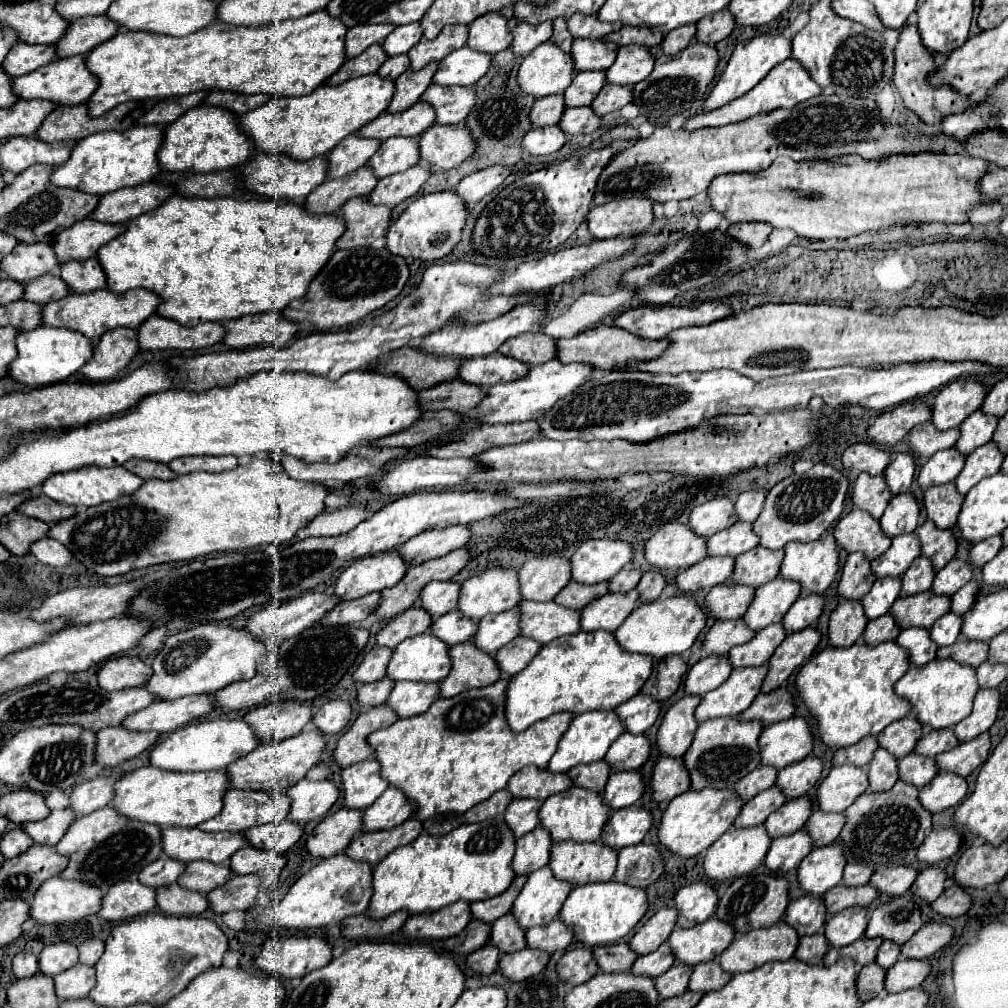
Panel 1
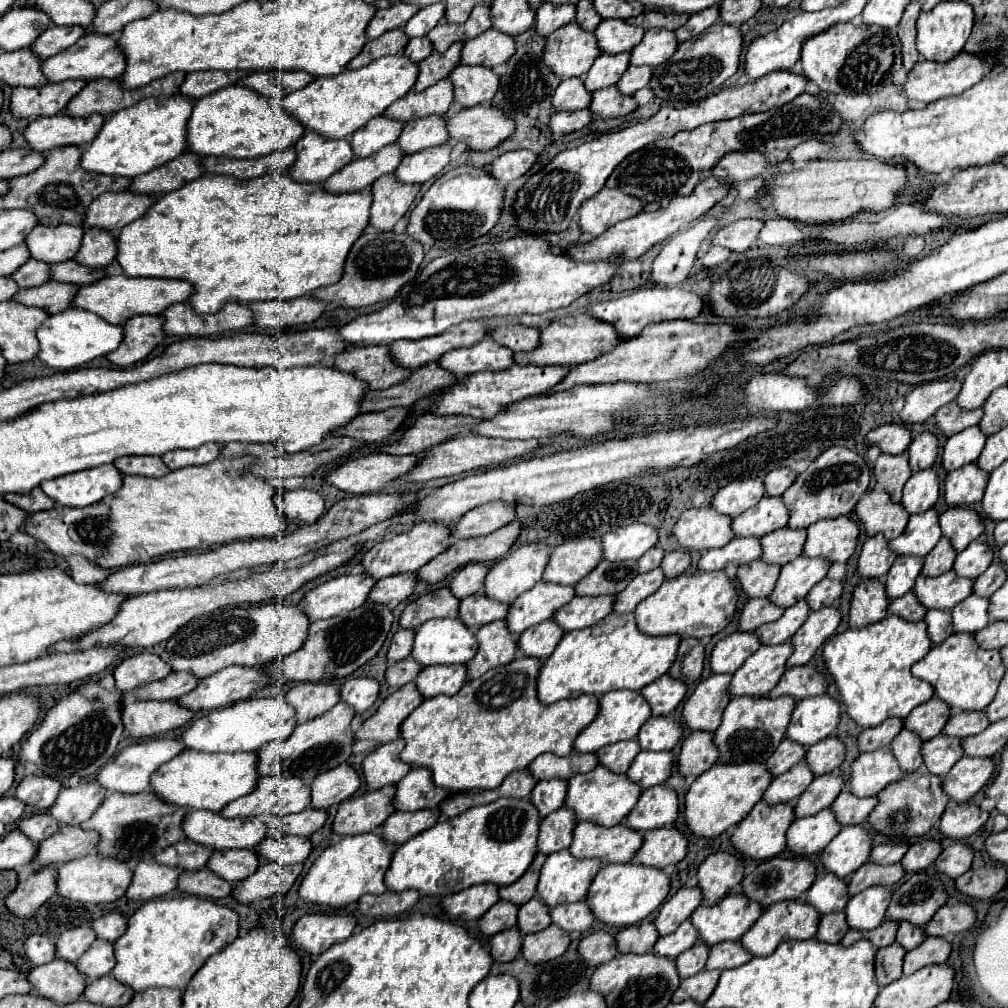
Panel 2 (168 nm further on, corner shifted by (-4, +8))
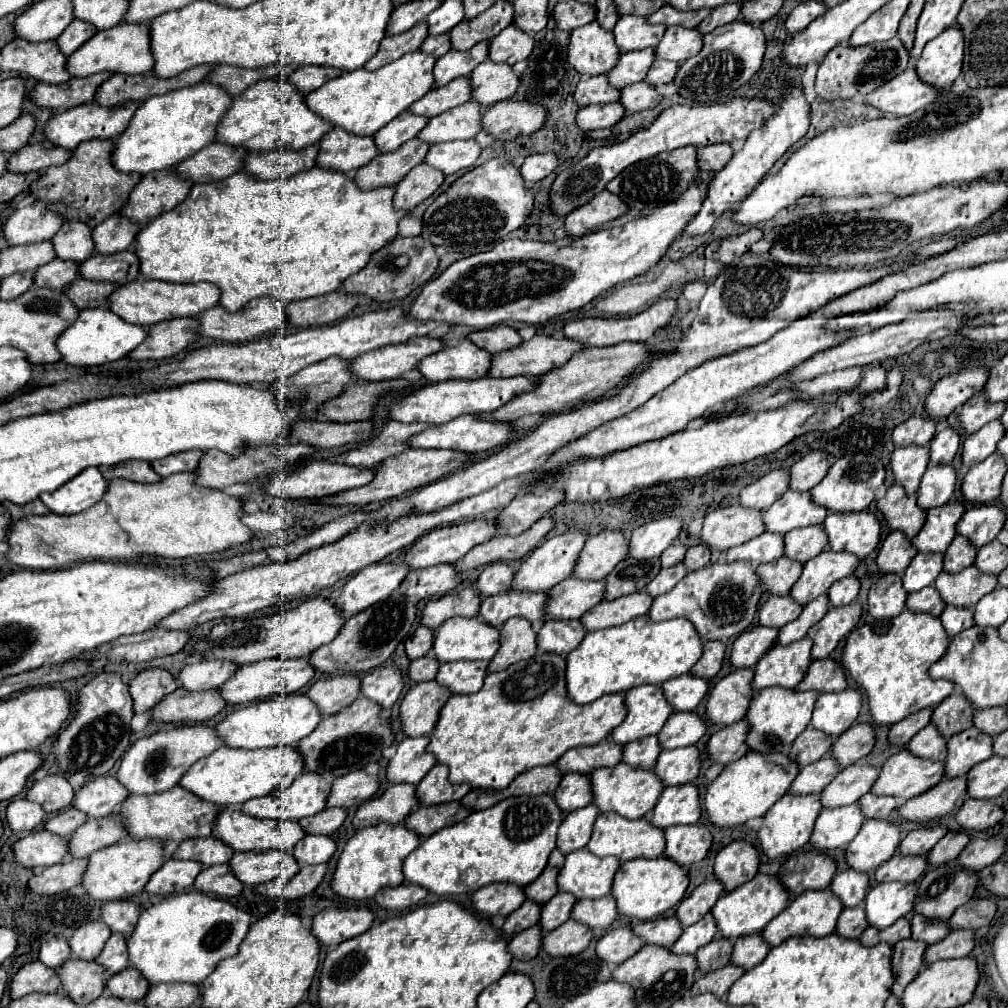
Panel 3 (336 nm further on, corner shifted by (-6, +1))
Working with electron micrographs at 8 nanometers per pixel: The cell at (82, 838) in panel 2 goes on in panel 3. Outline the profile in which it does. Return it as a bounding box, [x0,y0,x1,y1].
[67,814,127,858]

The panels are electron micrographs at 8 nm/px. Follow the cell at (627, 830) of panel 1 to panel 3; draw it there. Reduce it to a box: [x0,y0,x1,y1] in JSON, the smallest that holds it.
[649,784,701,830]

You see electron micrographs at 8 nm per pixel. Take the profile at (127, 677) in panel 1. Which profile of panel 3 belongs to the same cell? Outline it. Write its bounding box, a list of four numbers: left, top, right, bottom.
[129,668,175,712]

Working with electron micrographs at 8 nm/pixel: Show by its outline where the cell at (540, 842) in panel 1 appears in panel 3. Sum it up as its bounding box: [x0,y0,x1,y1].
[557,806,595,854]

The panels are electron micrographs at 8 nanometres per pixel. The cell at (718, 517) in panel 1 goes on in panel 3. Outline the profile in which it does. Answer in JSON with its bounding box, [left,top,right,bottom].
[739,470,789,510]

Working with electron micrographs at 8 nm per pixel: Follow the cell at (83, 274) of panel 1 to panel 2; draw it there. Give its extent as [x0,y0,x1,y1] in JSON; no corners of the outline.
[75,227,117,267]

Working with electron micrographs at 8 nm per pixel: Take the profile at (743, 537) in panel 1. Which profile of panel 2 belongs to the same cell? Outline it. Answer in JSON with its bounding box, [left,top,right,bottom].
[733,497,789,537]

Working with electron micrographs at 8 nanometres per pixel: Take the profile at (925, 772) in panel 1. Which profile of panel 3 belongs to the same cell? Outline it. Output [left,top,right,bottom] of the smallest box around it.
[945,728,991,778]

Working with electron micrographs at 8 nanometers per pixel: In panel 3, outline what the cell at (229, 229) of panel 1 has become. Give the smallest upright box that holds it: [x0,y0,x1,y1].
[133,166,405,312]

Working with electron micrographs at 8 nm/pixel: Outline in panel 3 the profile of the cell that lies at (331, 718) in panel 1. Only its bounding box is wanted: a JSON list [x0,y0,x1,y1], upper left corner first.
[361,668,403,708]

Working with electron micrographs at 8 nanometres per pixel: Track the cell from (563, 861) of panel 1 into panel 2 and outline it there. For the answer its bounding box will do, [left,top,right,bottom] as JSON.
[569,823,643,865]

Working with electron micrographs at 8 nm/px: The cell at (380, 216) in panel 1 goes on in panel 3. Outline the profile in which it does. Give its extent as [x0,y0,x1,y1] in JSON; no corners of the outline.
[393,166,443,210]

